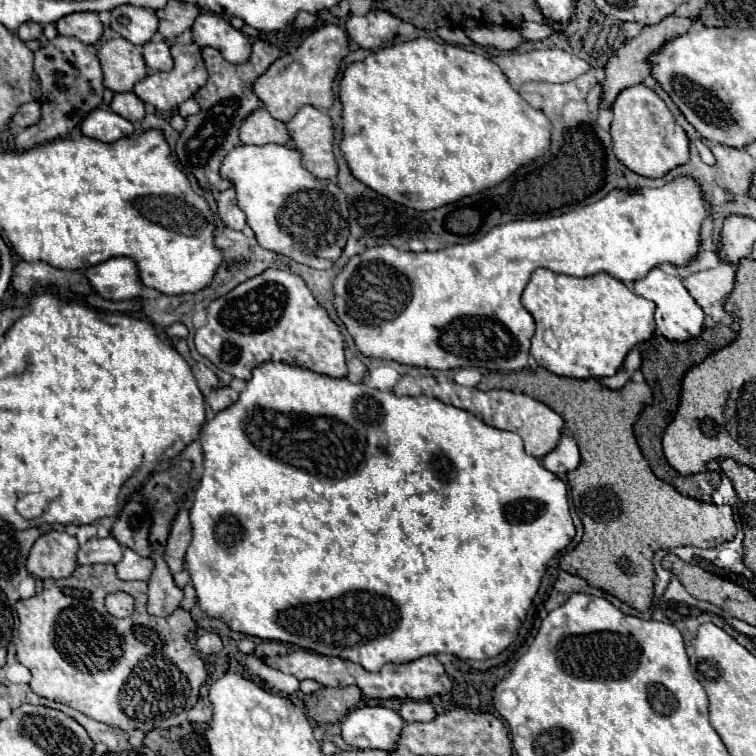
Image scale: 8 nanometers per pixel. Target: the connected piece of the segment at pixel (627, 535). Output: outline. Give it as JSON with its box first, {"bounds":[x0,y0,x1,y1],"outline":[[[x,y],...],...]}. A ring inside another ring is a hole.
{"bounds":[477,367,737,611],"outline":[[[539,367],[537,371],[511,371],[511,373],[487,373],[481,383],[477,385],[481,391],[491,389],[509,389],[509,391],[523,391],[525,395],[531,395],[533,399],[539,399],[541,403],[547,403],[553,411],[559,411],[565,421],[565,429],[573,435],[573,439],[579,443],[581,451],[581,465],[567,475],[569,485],[573,489],[573,503],[577,507],[577,513],[583,521],[585,535],[581,543],[565,553],[559,561],[559,567],[567,573],[579,575],[589,581],[589,585],[603,587],[611,595],[619,597],[621,601],[633,605],[639,611],[647,611],[653,599],[653,555],[655,547],[679,547],[693,545],[693,547],[717,547],[721,543],[727,543],[735,537],[737,527],[733,521],[733,513],[729,505],[715,505],[715,503],[703,503],[691,497],[681,495],[675,487],[669,483],[657,479],[647,463],[647,459],[641,455],[641,449],[637,445],[637,439],[633,435],[633,425],[643,411],[645,405],[653,403],[653,393],[649,385],[629,381],[623,389],[607,389],[597,379],[569,379],[551,375],[547,369]]]}

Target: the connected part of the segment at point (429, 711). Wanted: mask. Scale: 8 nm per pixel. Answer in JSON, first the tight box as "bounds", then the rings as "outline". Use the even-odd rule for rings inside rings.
{"bounds":[399,701,435,721],"outline":[[[405,701],[399,709],[399,715],[405,721],[431,721],[435,719],[435,707],[429,701]]]}

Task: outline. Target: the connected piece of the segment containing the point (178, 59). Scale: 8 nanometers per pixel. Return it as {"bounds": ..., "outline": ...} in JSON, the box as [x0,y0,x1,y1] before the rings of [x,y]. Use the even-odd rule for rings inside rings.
{"bounds":[133,41,207,111],"outline":[[[189,41],[183,45],[181,43],[171,45],[171,57],[175,63],[171,71],[159,71],[155,75],[149,75],[147,79],[139,81],[133,89],[141,101],[157,107],[159,111],[175,109],[179,103],[191,99],[195,95],[195,91],[199,91],[207,83],[207,67],[205,67],[205,61],[201,57],[201,47],[197,43]]]}

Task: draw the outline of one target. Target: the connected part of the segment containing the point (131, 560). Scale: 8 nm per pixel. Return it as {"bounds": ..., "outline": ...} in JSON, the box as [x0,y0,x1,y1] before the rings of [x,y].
{"bounds":[115,549,154,581],"outline":[[[123,549],[123,559],[115,565],[119,579],[148,581],[154,566],[151,557],[142,558],[131,549]]]}

